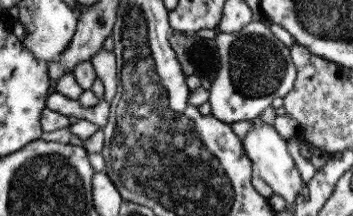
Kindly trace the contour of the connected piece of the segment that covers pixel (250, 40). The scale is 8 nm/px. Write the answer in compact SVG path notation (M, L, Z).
M249 21L237 32L216 32L214 43L218 54L218 71L210 83L208 104L210 116L225 124L253 120L274 98L283 99L293 86L296 70L290 50L259 21Z

